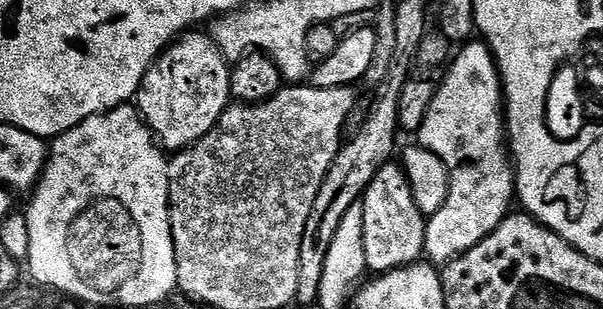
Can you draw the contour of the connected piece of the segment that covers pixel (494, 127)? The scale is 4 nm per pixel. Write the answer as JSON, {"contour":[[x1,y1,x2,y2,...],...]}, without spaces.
{"contour":[[478,42,478,44,469,44,461,53,452,57,451,63,448,65,445,82,438,85,437,91,434,93,432,106,425,115,425,120,421,124,419,133,420,147,425,148,431,154,435,154,447,167,449,167,449,193,447,194,447,202,440,208,434,216,428,217,425,225,425,256,428,257,434,265,444,266,457,256,462,256,467,250,471,250,475,246,479,246,479,242,483,242,485,238,510,215,512,204,515,204,515,164,511,159,510,149,507,147,507,112,503,107,503,87,501,85,501,73,498,71,494,56,488,44]]}

